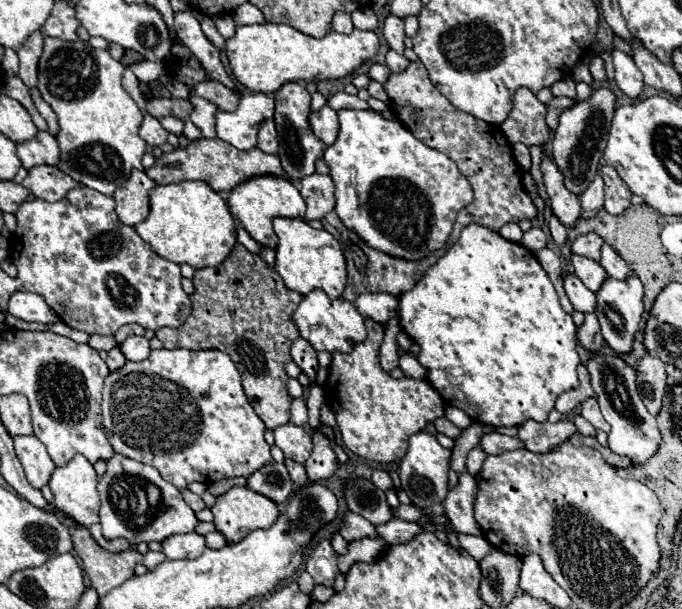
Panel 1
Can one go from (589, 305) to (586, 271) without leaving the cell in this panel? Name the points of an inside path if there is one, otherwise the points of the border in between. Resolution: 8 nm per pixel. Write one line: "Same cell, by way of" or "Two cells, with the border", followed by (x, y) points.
Two cells, with the border (572, 272), (578, 278), (580, 278), (580, 280), (582, 280), (582, 282), (593, 293), (595, 293)

